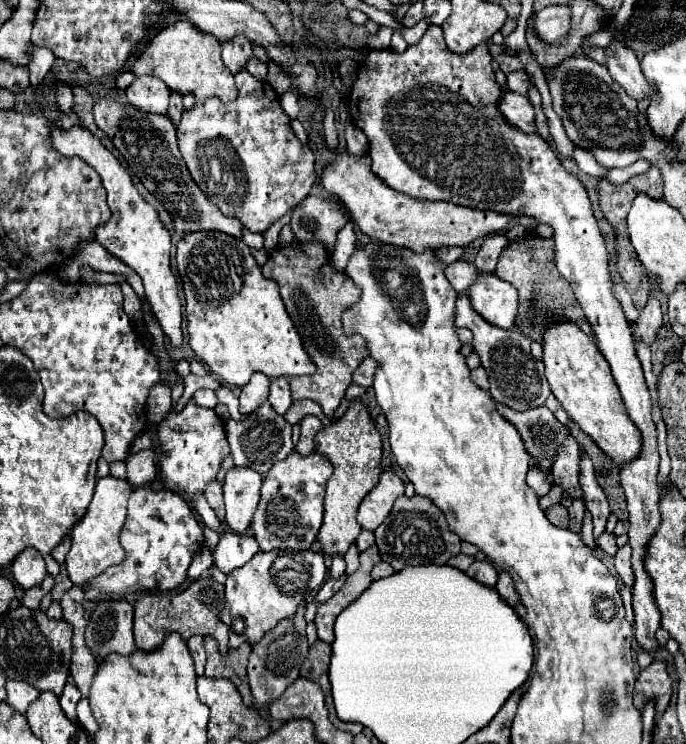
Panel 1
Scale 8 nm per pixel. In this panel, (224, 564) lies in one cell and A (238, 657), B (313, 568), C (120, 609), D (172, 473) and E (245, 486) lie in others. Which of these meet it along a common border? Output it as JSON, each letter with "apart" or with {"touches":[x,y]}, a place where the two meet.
{"A":"apart","B":{"touches":[244,565]},"C":"apart","D":"apart","E":{"touches":[239,533]}}

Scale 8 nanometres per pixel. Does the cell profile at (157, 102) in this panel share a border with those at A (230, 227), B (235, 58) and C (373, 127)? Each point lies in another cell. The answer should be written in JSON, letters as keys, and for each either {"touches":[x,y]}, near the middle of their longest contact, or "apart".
{"A":{"touches":[146,111]},"B":"apart","C":"apart"}

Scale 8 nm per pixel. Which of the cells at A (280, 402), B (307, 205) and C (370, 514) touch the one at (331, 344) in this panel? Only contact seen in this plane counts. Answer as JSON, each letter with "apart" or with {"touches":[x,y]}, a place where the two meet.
{"A":{"touches":[290,390]},"B":{"touches":[316,240]},"C":"apart"}

